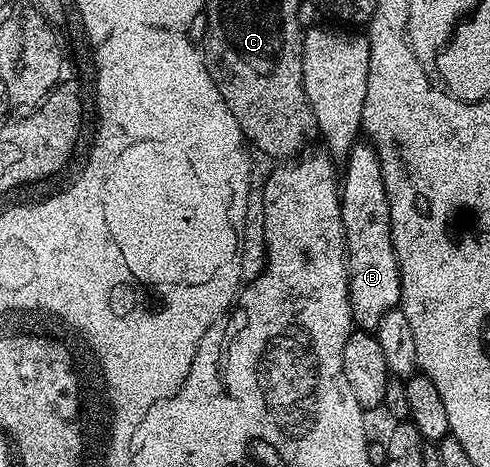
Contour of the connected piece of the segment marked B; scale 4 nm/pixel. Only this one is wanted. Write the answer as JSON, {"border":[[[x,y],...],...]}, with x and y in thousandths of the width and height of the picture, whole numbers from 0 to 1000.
{"border":[[[727,306],[704,338],[708,355],[696,362],[692,441],[708,514],[708,630],[712,632],[718,690],[741,709],[763,709],[773,702],[773,692],[784,675],[814,653],[814,625],[818,623],[814,565],[798,510],[798,454],[773,347],[776,338],[767,336],[765,321],[755,308]]]}

